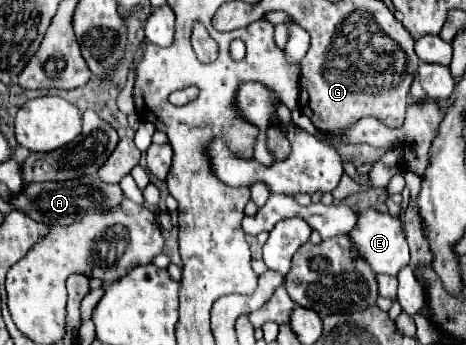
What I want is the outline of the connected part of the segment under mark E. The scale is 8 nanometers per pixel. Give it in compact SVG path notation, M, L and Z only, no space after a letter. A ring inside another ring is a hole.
M366 209L358 215L356 227L350 231L350 241L352 241L352 253L362 257L374 273L384 273L384 275L396 275L398 269L408 265L410 253L408 253L408 243L406 243L406 231L404 231L404 221L402 215L394 217L390 213L378 213L372 209Z

